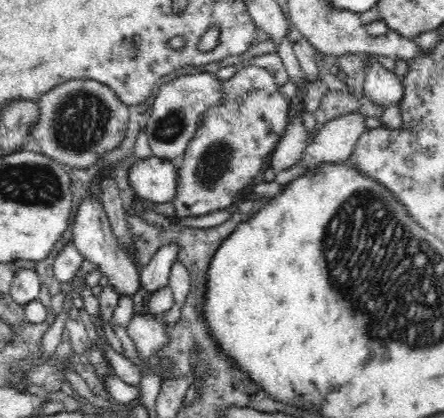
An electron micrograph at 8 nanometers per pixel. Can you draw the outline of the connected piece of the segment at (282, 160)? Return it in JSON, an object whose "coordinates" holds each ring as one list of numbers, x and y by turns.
{"coordinates":[[302,107,301,111,293,117,292,122,286,127,283,138,281,138,281,140,275,145,275,149,273,150,270,158,269,166,276,171,282,171,296,165,297,162,299,162,299,159,302,158,302,154,306,149,305,146,307,146,307,143,309,143,311,140,313,133,307,133,303,127,303,124,301,123,301,113,303,111,306,110]]}

